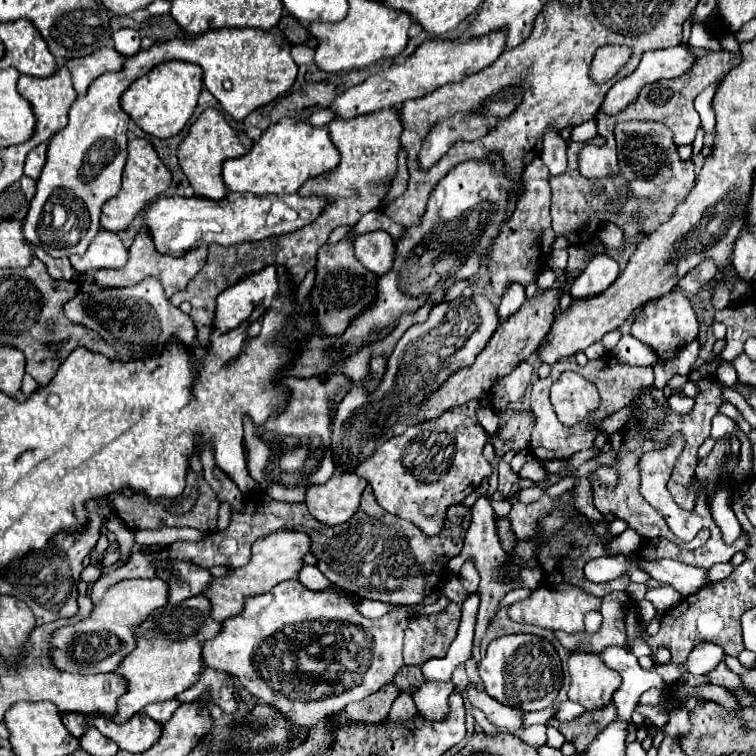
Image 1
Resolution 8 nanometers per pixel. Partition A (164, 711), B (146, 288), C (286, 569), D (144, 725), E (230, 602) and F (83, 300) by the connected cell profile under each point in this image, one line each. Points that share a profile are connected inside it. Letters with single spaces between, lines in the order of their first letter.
A
B F
C E
D

